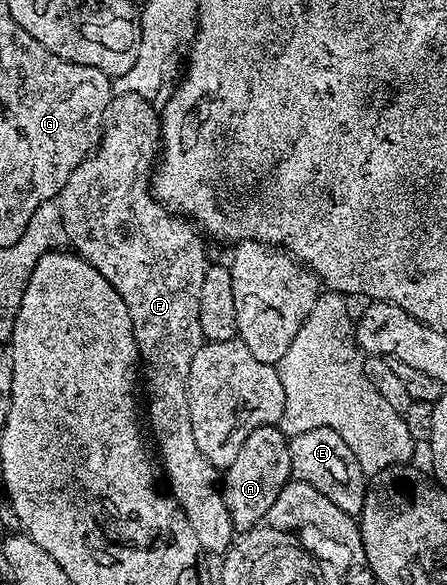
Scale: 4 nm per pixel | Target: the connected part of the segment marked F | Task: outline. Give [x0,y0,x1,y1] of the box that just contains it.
[58,95,233,555]

